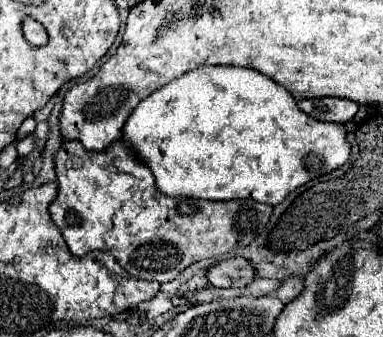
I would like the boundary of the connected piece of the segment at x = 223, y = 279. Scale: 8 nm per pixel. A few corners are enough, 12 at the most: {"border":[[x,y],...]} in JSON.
{"border":[[245,257],[207,271],[213,287],[247,287],[257,271]]}

